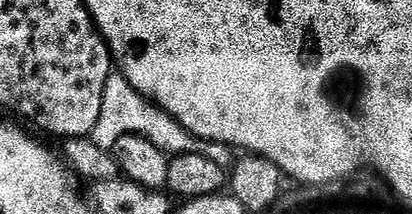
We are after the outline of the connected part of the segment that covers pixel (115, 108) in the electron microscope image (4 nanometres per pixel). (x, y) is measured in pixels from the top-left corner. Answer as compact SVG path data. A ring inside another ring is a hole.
M113 73L108 77L107 89L103 92L102 115L100 123L96 124L91 139L98 147L112 151L116 141L121 136L138 135L152 142L157 148L170 155L181 153L202 154L214 159L218 166L225 169L235 164L236 157L233 150L224 144L216 141L202 140L200 137L188 133L176 120L159 106L148 101L125 79L121 73Z

